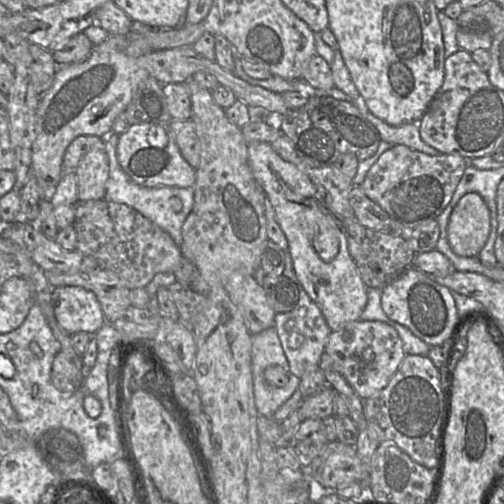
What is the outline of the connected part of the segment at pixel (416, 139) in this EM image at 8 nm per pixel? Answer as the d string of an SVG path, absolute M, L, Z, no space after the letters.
M371 112L366 113L365 117L375 126L381 140L386 143L406 146L430 156L442 155L442 153L429 146L421 139L417 123L394 126L375 117Z

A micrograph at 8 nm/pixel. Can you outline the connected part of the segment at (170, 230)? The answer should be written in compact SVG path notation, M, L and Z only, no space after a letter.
M111 133L105 138L105 152L109 159L109 176L106 182L106 192L104 196L105 201L112 201L116 203L126 204L146 218L151 220L154 224L166 231L174 241L178 244L181 242L182 226L191 212L194 203L193 187L178 188L178 187L158 187L148 188L141 186L134 182L122 169L117 158L117 134Z

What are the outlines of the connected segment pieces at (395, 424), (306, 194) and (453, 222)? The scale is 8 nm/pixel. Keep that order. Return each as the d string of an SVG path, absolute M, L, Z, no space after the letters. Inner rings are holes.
M406 355L403 359L400 367L397 372L394 374L388 385L382 389L375 396L365 400L364 402L364 414L369 426L375 431L377 439L379 442L392 441L394 442L400 450L405 452L414 462L420 464L423 467L431 469L432 467L438 467L441 464L441 442L438 442L438 447L428 449L428 437L442 438L443 430L446 423L448 410L449 410L449 398L450 398L451 388L448 386L446 389L443 389L441 383L441 372L437 368L432 360L427 355Z
M248 143L248 159L253 176L274 208L276 222L286 236L287 253L296 279L318 305L330 330L336 332L349 322L360 320L367 304L368 288L349 255L343 223L326 209L310 178L294 164L284 161L271 144ZM322 224L330 224L340 230L340 249L330 262L322 260L312 245L314 233Z
M476 193L463 196L449 217L446 236L452 251L463 257L477 257L490 236L490 211Z

